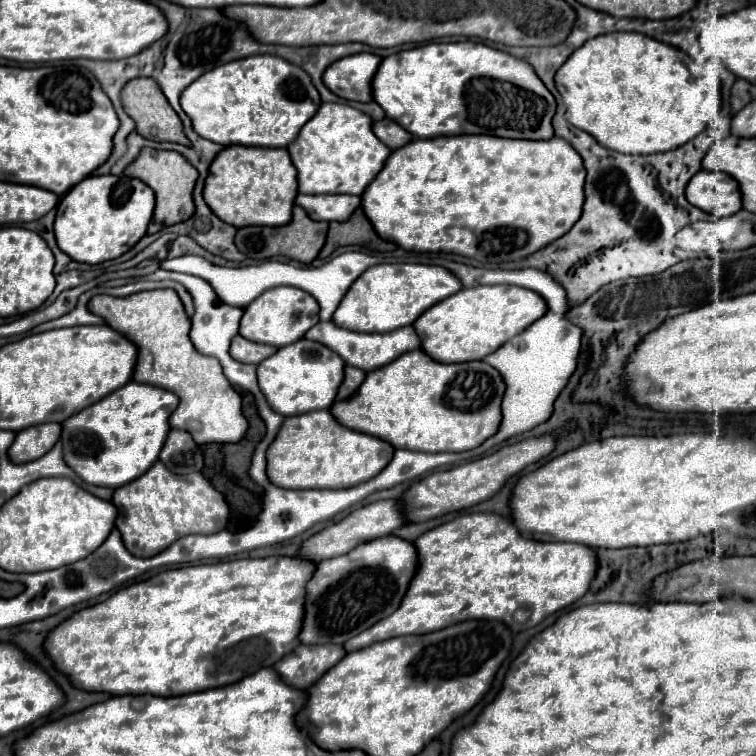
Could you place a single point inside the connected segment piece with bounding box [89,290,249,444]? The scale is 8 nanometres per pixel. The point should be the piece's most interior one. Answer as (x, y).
(210, 409)

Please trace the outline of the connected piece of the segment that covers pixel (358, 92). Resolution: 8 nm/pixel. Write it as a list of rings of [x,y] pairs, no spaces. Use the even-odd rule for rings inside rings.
[[[351,54],[335,60],[323,72],[323,84],[343,100],[371,102],[371,78],[381,58],[375,54]]]

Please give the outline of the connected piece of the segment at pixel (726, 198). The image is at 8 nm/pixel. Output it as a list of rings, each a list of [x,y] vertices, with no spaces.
[[[699,170],[687,184],[685,196],[693,206],[717,218],[733,216],[741,210],[741,190],[729,174]]]

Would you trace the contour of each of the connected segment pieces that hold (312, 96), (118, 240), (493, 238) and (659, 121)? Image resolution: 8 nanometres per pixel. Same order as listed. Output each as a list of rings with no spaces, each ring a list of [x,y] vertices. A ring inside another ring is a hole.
[[[249,56],[241,60],[233,60],[221,64],[203,76],[199,76],[193,84],[189,84],[181,94],[181,108],[191,118],[193,128],[199,136],[221,144],[221,146],[263,146],[263,148],[285,148],[289,146],[303,124],[313,118],[315,110],[319,108],[321,98],[311,78],[295,64],[289,64],[283,58],[275,56]]]
[[[89,176],[75,184],[59,202],[55,238],[59,248],[75,262],[99,264],[131,250],[147,232],[155,206],[153,190],[129,176]]]
[[[490,134],[443,136],[443,138],[429,138],[421,140],[415,138],[407,142],[403,148],[397,148],[387,158],[383,170],[375,176],[375,180],[365,188],[361,196],[361,208],[369,222],[373,224],[375,232],[389,242],[399,244],[405,250],[417,250],[417,252],[455,252],[461,256],[475,258],[479,262],[497,264],[507,260],[519,260],[529,256],[531,252],[537,252],[539,248],[547,246],[549,242],[557,240],[565,232],[571,230],[571,226],[579,220],[581,208],[583,208],[583,182],[585,182],[585,168],[581,156],[575,152],[567,140],[553,136],[551,140],[511,140],[511,138],[495,138]]]
[[[611,32],[587,40],[555,72],[555,86],[565,102],[565,118],[591,134],[601,146],[621,154],[657,154],[673,150],[703,132],[713,114],[721,110],[719,78],[707,76],[681,50],[637,32]]]

